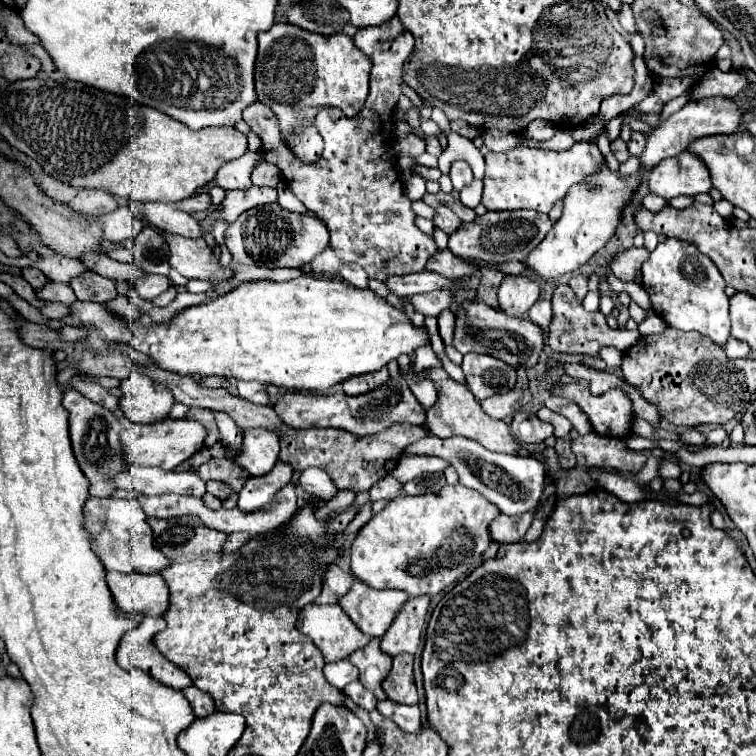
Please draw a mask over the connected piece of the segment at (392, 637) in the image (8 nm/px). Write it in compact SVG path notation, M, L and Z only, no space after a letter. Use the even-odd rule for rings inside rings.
M412 597L408 603L404 603L404 609L400 609L400 615L396 615L392 627L382 637L382 651L388 655L398 653L416 653L424 623L418 623L418 617L426 617L430 605L430 597Z

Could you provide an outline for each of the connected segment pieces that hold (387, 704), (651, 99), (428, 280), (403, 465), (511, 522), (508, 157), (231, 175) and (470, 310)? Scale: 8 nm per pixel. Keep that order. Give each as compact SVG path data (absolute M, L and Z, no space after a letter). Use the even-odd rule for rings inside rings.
M384 699L378 703L378 711L390 717L402 731L418 733L422 727L418 705L400 705L400 703L392 703L392 699Z
M650 93L642 103L636 103L634 107L636 107L638 115L640 115L640 113L660 113L660 111L662 111L662 107L664 107L664 103L660 101L660 97L658 97L658 95Z
M420 271L420 273L412 273L412 275L402 275L402 277L396 275L396 279L388 279L386 287L390 289L390 293L394 293L398 297L410 297L416 293L434 291L438 287L458 287L458 283L452 279L444 279L438 273Z
M406 455L398 461L396 469L392 471L392 475L406 483L422 473L430 473L430 471L444 471L446 467L450 467L448 461L440 459L440 457L434 457L434 455Z
M524 513L520 517L508 517L508 515L500 515L498 519L494 519L490 523L490 535L492 541L500 543L500 545L510 545L510 543L518 543L524 539L530 523L532 523L532 515L534 513Z
M576 141L572 149L562 153L528 147L518 147L506 153L488 153L482 205L490 211L536 209L540 213L550 213L552 205L562 199L572 185L598 173L602 165L606 165L606 157L594 141Z
M246 151L240 159L232 159L220 167L216 179L222 185L222 189L248 189L252 185L250 173L254 165L260 161L260 153Z
M478 301L464 303L462 309L458 309L458 313L456 313L454 347L462 355L482 353L482 355L490 355L490 357L500 359L514 369L518 369L518 367L532 369L538 363L544 345L546 345L544 331L536 323L532 323L530 319L508 317L500 309L492 309L486 303L478 303Z

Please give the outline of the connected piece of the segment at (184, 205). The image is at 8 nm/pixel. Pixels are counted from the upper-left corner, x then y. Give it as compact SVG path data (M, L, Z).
M204 191L200 195L194 195L194 197L188 197L188 199L180 201L180 203L176 203L176 207L180 211L186 211L186 213L190 213L190 211L208 211L208 209L212 209L212 199Z

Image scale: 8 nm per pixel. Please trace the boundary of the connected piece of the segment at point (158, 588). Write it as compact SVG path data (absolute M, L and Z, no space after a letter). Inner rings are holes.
M106 571L106 583L116 605L128 615L162 617L168 609L168 587L160 575L120 575Z

